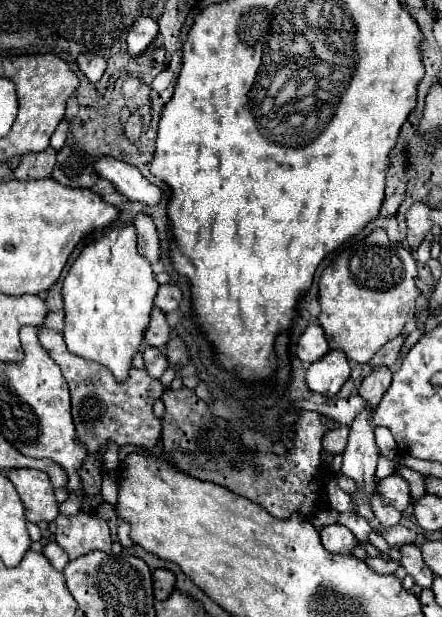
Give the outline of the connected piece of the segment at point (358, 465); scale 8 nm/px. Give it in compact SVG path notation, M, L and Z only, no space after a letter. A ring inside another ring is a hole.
M362 410L352 428L350 428L350 438L348 446L342 454L342 474L356 480L358 486L364 490L360 498L354 498L354 504L358 506L356 514L364 516L366 520L374 520L374 514L368 506L368 496L372 492L372 486L376 482L376 462L380 456L378 444L374 440L374 424L372 424L372 410Z

